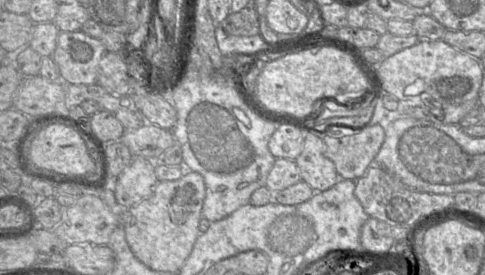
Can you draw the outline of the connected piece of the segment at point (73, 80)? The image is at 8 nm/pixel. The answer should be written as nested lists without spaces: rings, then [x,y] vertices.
[[[81,30],[60,32],[52,58],[64,83],[92,85],[97,83],[98,66],[105,52],[99,39]]]

